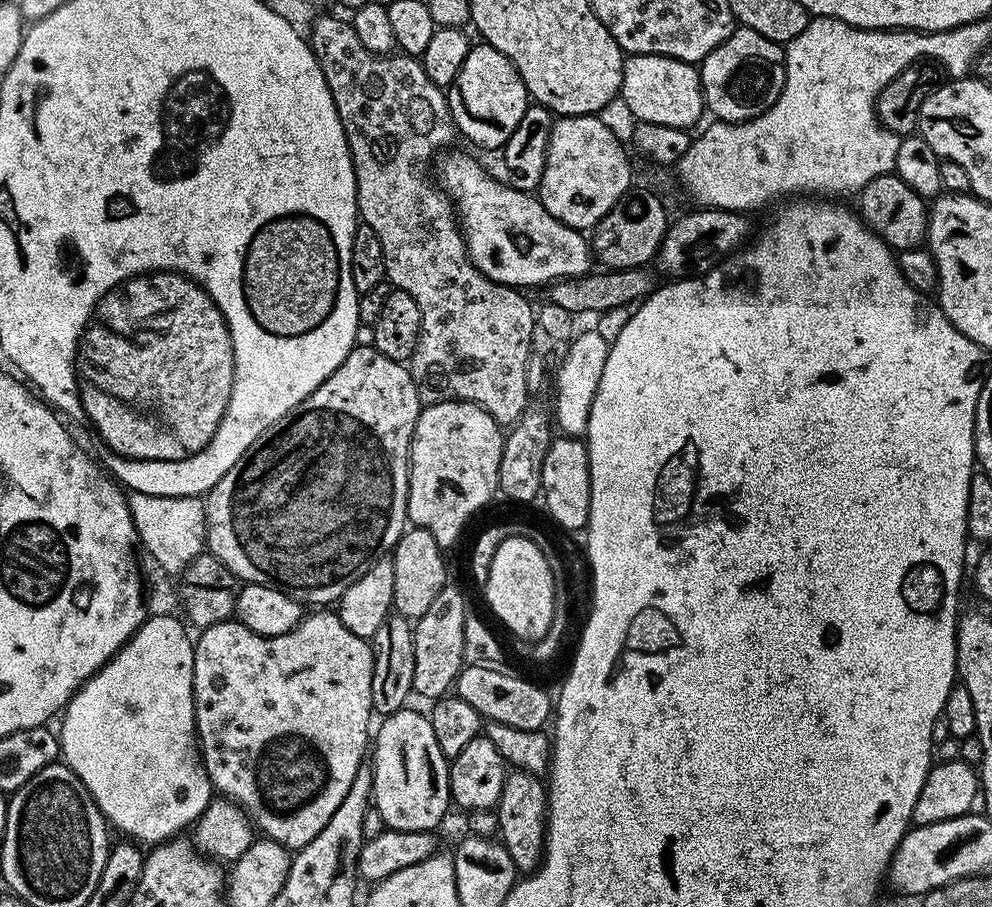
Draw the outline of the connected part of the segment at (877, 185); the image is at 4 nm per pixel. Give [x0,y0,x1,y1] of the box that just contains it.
[858,174,929,253]

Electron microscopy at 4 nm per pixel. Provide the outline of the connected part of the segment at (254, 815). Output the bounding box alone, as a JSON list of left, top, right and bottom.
[192,610,374,850]

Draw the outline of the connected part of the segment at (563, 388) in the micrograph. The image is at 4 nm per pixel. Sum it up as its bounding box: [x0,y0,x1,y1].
[554,330,610,437]

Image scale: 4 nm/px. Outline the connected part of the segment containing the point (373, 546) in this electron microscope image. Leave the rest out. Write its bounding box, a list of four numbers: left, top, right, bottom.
[204,346,422,606]

